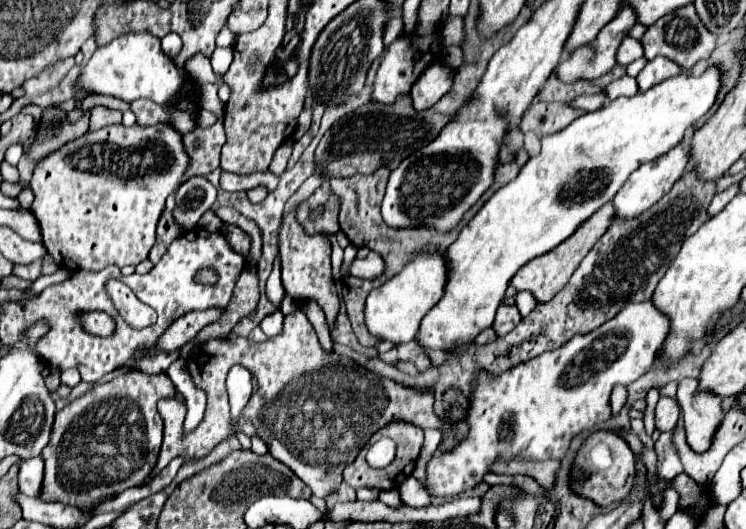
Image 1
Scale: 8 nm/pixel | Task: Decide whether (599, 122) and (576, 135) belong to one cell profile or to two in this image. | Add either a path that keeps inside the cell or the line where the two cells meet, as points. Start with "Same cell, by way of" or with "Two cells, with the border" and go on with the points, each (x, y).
Same cell, by way of (586, 124)

